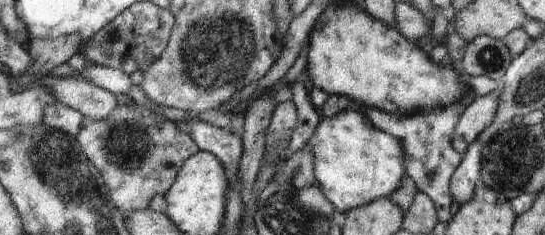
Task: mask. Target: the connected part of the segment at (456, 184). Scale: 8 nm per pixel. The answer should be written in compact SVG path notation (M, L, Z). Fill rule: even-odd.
M477 140L468 148L466 154L462 156L461 167L454 172L450 181L450 192L459 207L471 201L474 191L481 182L480 177L480 153Z

